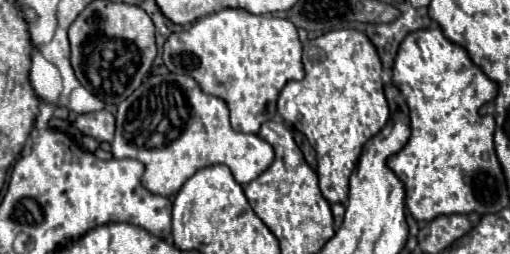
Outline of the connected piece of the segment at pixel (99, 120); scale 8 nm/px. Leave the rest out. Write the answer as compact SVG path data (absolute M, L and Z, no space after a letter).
M107 110L81 114L75 120L75 128L81 134L87 134L99 142L111 142L113 134L115 134L115 116Z

